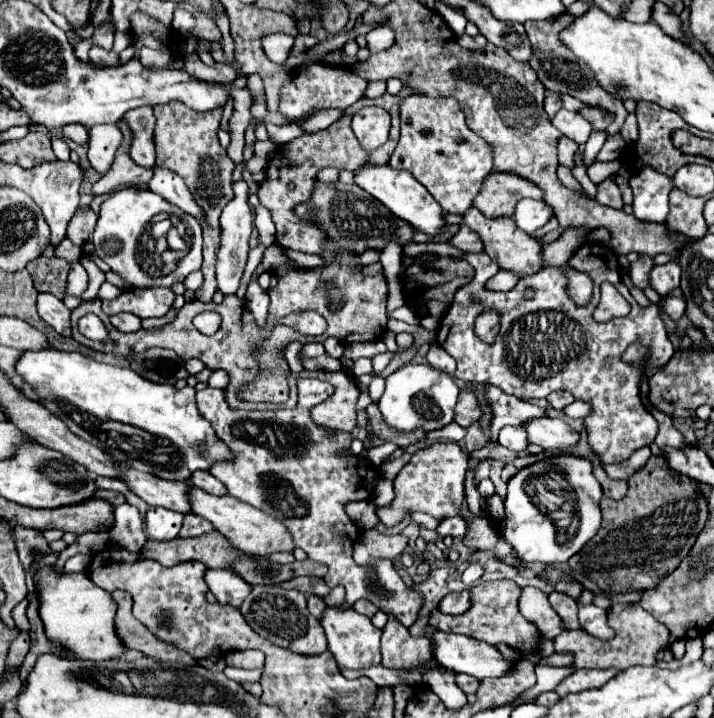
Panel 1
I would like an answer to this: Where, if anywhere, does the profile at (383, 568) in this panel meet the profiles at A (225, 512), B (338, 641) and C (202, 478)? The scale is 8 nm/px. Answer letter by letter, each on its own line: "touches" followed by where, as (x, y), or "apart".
A: touches (267, 514)
B: touches (344, 609)
C: touches (220, 481)

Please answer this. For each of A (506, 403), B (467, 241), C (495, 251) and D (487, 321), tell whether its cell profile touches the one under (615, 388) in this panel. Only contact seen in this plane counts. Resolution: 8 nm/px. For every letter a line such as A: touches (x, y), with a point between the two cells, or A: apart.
A: touches (504, 392)
B: touches (475, 252)
C: touches (492, 259)
D: touches (499, 329)

